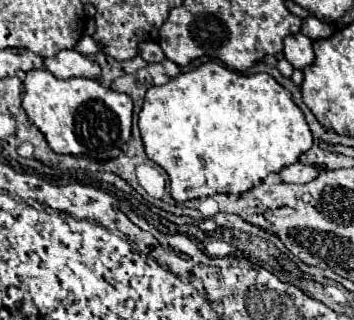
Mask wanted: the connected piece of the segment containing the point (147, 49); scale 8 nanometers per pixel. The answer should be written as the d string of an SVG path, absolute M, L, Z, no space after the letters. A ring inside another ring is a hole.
M152 41L140 43L138 49L140 49L140 57L142 57L144 61L148 61L148 63L160 63L160 61L164 59L162 49L160 49L156 43L152 43Z

